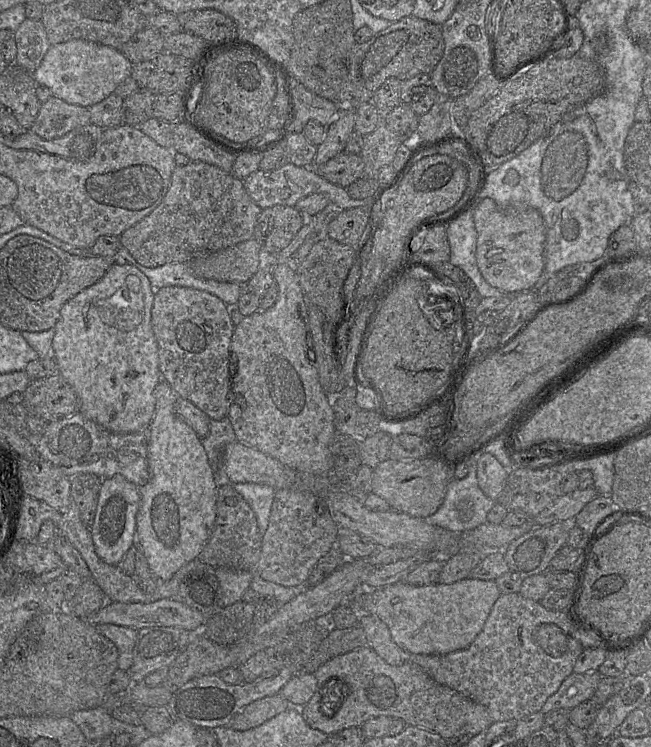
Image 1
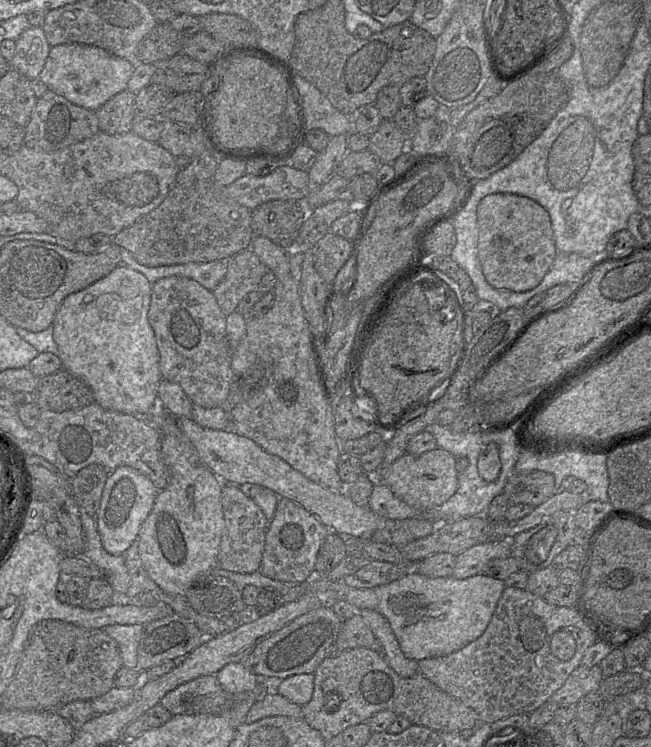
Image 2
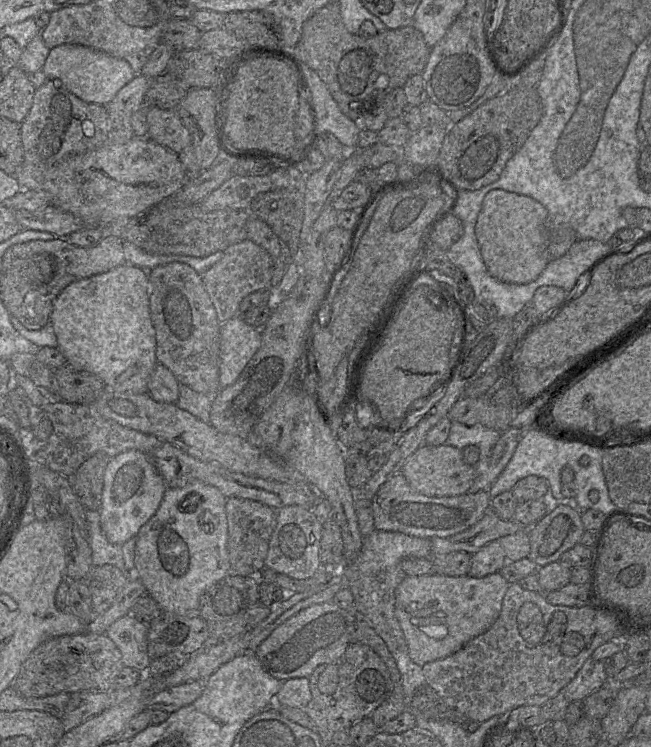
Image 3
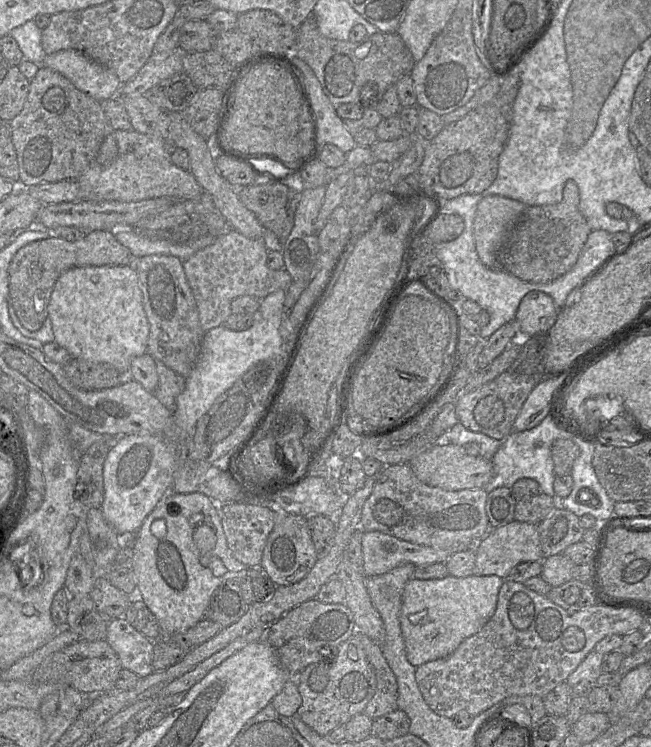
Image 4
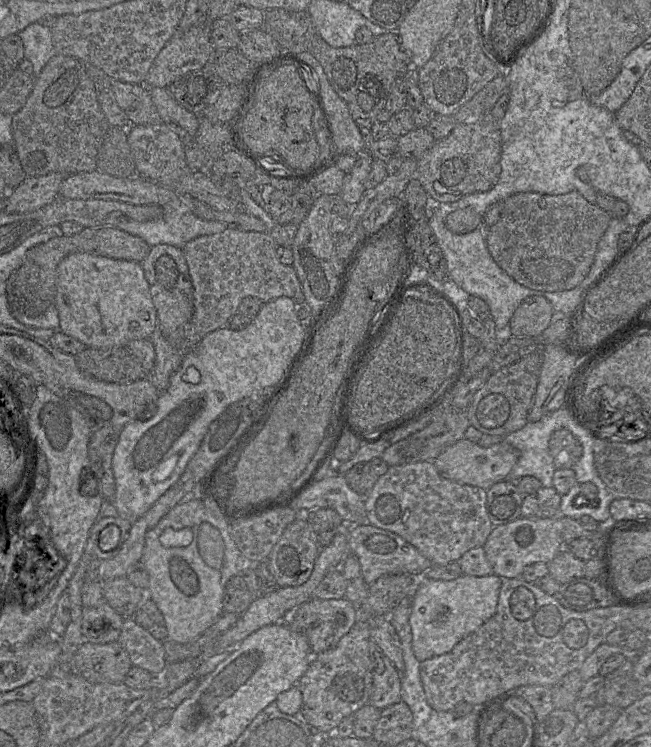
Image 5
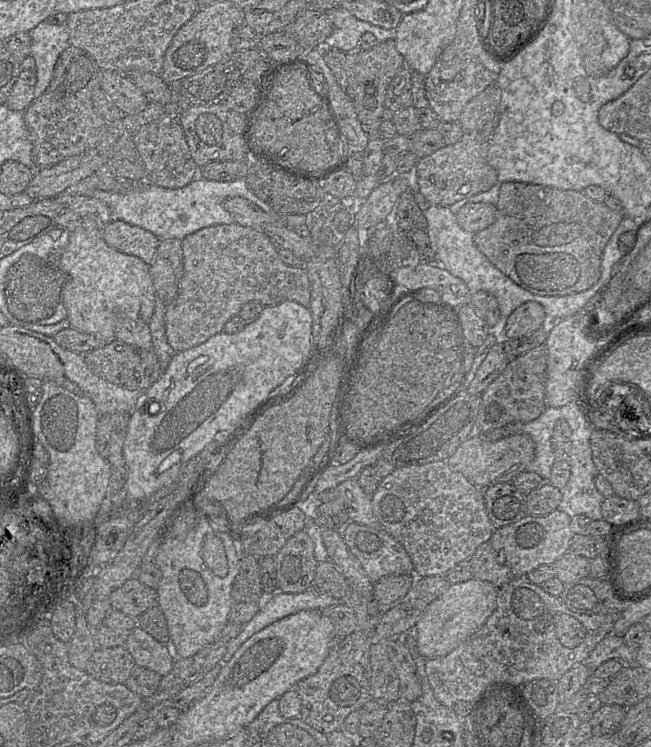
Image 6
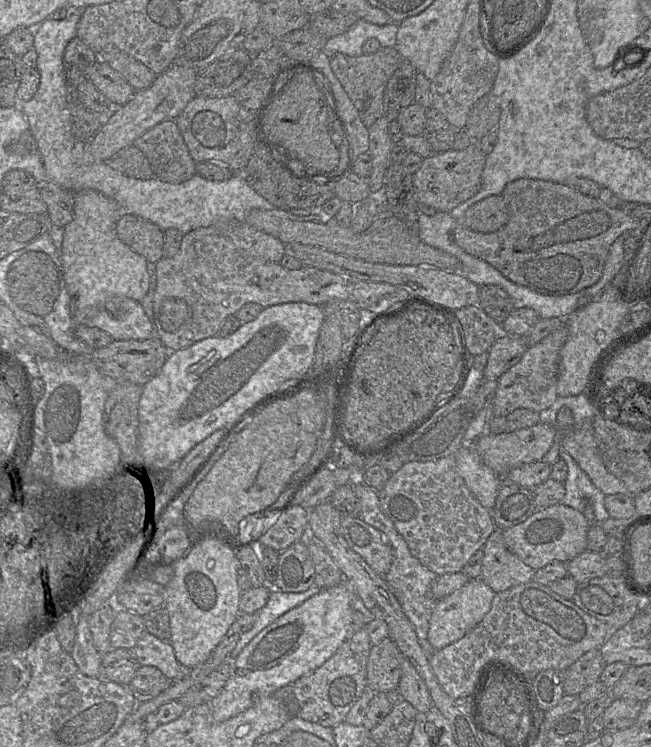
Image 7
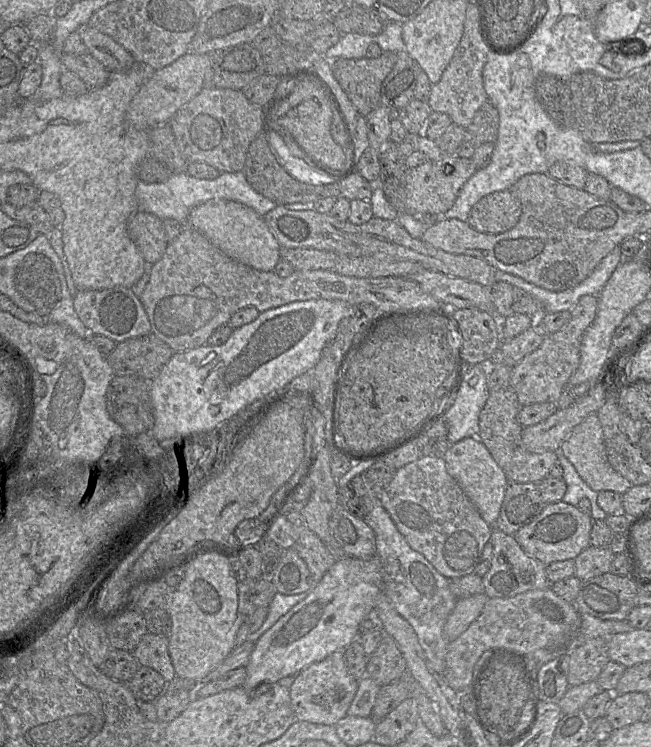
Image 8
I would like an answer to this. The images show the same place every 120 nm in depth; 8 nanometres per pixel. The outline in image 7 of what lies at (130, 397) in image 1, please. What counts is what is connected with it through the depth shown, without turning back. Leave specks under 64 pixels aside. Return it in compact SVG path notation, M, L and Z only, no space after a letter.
M95 190L74 192L73 218L64 226L60 260L64 281L74 307L82 317L92 317L108 299L125 296L140 302L150 283L150 265L123 243L116 232L120 205Z

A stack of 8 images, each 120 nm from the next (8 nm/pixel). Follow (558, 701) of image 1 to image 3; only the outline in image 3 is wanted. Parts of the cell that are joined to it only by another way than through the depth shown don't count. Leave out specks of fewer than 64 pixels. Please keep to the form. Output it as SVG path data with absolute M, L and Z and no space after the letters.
M589 658L577 672L574 679L560 692L568 702L583 701L594 691L608 682L608 676L604 668L604 660Z

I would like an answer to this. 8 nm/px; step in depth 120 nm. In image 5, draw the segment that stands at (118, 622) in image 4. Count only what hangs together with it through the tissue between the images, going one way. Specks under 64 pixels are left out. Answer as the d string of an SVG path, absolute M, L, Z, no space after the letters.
M125 618L117 642L126 650L132 666L137 666L153 676L161 676L167 666L163 642L155 639L147 630L138 625L134 618Z

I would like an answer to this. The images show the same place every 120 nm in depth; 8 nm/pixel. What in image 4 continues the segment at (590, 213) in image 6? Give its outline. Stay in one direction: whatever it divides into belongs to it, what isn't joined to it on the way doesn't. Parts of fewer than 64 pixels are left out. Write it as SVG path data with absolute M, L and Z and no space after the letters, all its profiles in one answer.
M568 180L561 202L526 206L509 240L500 248L500 267L521 280L533 283L549 283L570 271L592 231L578 205L578 185L574 180Z

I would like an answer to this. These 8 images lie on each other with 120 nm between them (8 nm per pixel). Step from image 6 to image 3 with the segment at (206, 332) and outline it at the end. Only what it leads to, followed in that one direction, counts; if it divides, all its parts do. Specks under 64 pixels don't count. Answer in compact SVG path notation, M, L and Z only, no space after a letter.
M249 239L229 246L223 257L201 275L203 284L222 324L237 316L239 304L247 295L263 289L271 289L271 256Z

